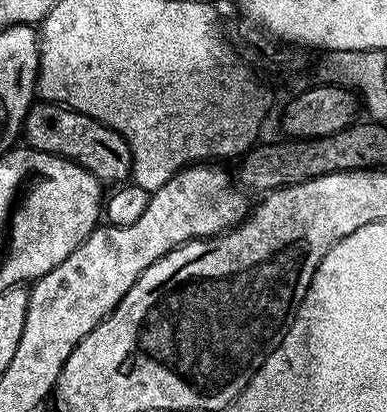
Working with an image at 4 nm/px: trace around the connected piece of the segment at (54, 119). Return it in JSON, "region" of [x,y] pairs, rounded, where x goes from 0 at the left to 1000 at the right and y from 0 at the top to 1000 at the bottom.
{"region":[[[96,245],[72,265],[72,279],[62,284],[57,335],[80,362],[106,364],[121,374],[137,374],[152,383],[168,383],[183,393],[199,393],[212,408],[230,413],[264,447],[310,447],[341,420],[341,371],[326,350],[326,340],[300,316],[284,313],[274,301],[243,291],[199,267],[183,267],[178,257],[147,257],[140,248]]]}

